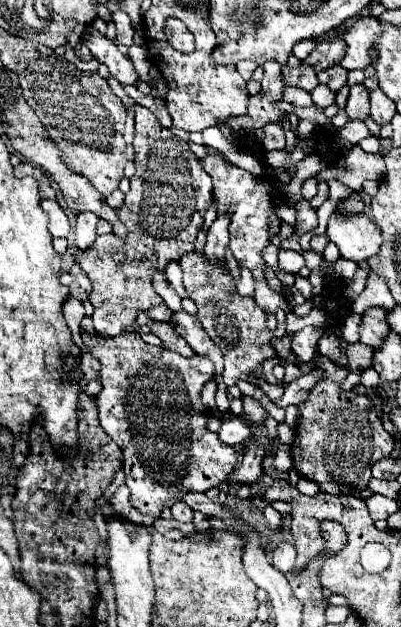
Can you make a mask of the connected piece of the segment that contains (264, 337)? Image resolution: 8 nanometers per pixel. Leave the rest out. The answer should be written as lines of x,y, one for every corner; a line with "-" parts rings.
192,251
182,255
180,267
184,271
186,293
198,305
200,323
224,355
224,373
222,373
224,383
232,387
236,385
238,379
242,379
260,387
271,401
280,398
284,386
258,381
262,377
262,363
266,359
276,357
276,351
270,347
270,339
274,333
266,325
264,311
260,311
260,307
254,303
252,297
240,297
236,293
236,287
230,283
230,273
226,265
216,267
210,261
206,261
204,255

